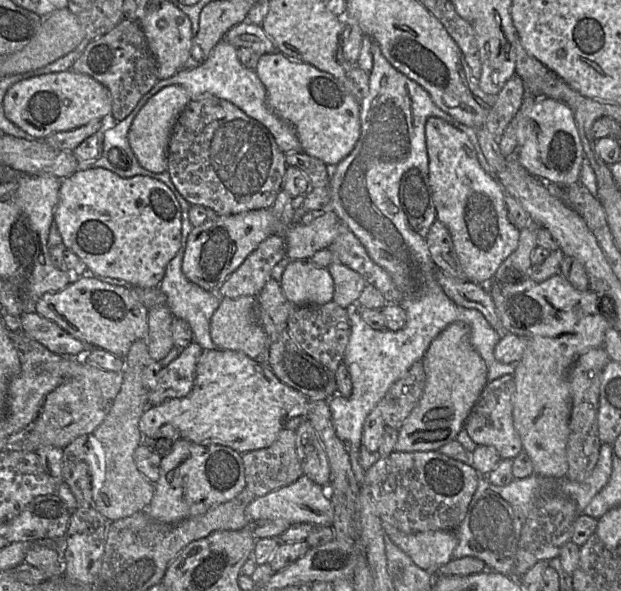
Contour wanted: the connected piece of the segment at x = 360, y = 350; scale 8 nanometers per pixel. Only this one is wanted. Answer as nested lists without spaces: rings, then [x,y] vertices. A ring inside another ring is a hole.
[[[372,42],[371,52],[373,66],[369,74],[369,92],[361,101],[360,137],[352,152],[331,168],[330,194],[331,208],[335,211],[341,222],[346,225],[365,247],[370,258],[384,268],[391,276],[394,284],[402,294],[400,306],[405,310],[406,323],[398,331],[375,330],[371,328],[359,315],[357,306],[346,308],[351,326],[349,342],[347,344],[343,363],[347,366],[352,382],[352,394],[345,398],[339,394],[328,400],[332,423],[337,437],[344,443],[350,457],[351,467],[359,484],[364,481],[366,471],[359,463],[360,447],[365,419],[384,397],[390,386],[402,377],[408,369],[419,360],[422,360],[433,339],[449,324],[457,321],[465,322],[470,328],[470,342],[487,365],[487,380],[491,382],[504,375],[513,375],[516,363],[504,364],[494,357],[494,348],[502,336],[502,332],[495,330],[484,315],[476,310],[465,308],[453,302],[443,291],[436,279],[437,267],[432,260],[426,240],[416,233],[408,223],[399,199],[400,181],[404,173],[411,168],[422,172],[429,169],[429,158],[426,147],[425,124],[428,118],[438,117],[455,128],[464,132],[477,154],[478,161],[486,173],[494,176],[494,170],[488,164],[481,150],[477,129],[459,123],[448,113],[441,110],[431,99],[429,93],[417,82],[408,78],[397,70],[382,54],[380,46]],[[389,204],[397,207],[396,213],[389,211]]]

